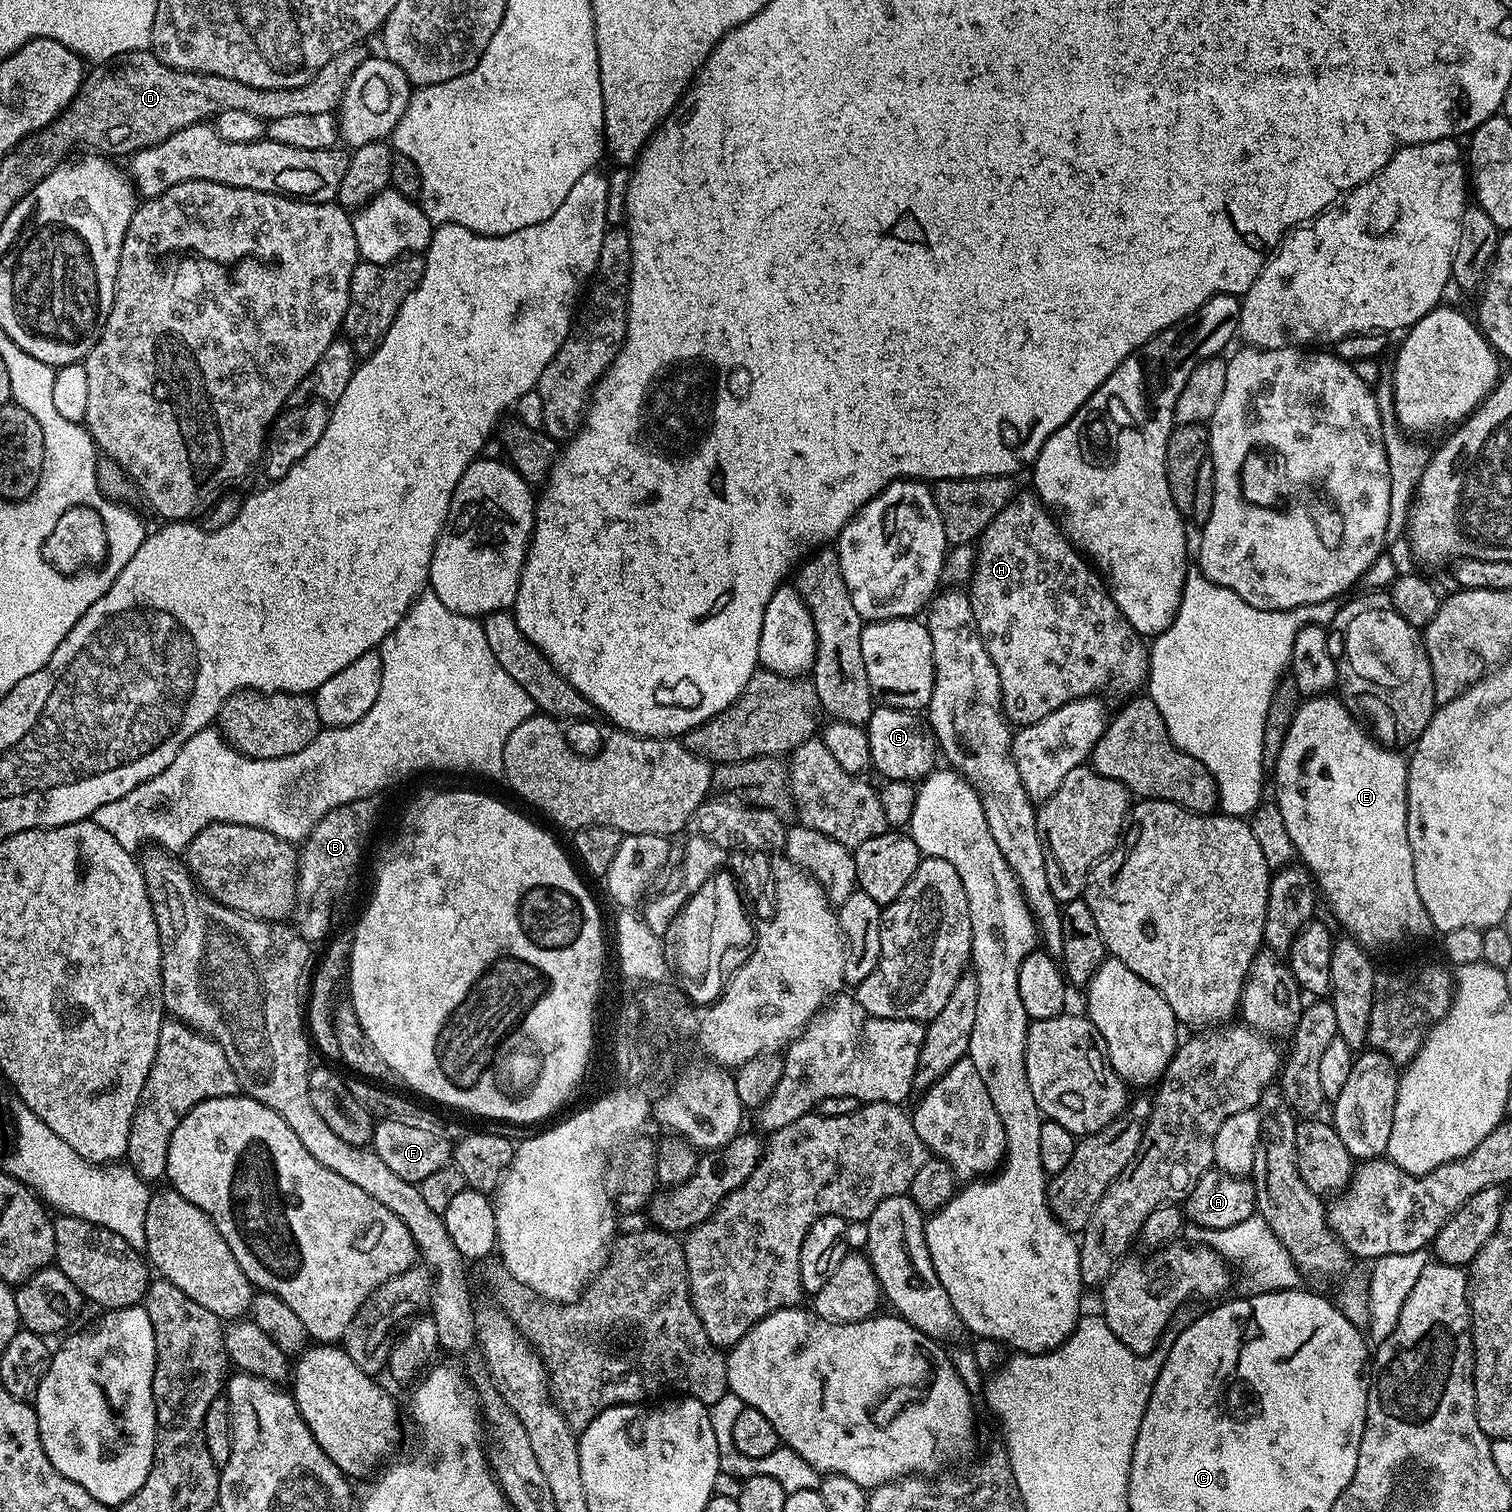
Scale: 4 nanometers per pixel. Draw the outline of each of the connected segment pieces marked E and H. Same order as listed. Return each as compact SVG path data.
M1321 694L1309 696L1301 703L1292 715L1288 732L1282 742L1282 750L1278 754L1278 762L1274 769L1276 775L1276 804L1280 807L1280 820L1284 823L1284 832L1290 843L1296 847L1309 872L1312 873L1319 891L1328 895L1328 904L1334 915L1340 919L1347 935L1360 941L1365 948L1388 948L1391 944L1404 944L1407 940L1416 940L1427 932L1433 931L1430 914L1426 914L1426 906L1422 906L1422 898L1418 898L1418 886L1414 882L1414 858L1410 854L1410 842L1406 834L1406 814L1408 813L1408 761L1399 756L1395 747L1381 743L1352 711L1344 705L1336 694Z
M1031 491L1023 492L1013 496L979 537L976 570L970 582L976 625L998 670L1004 711L1009 721L1017 720L1020 726L1038 722L1072 700L1096 696L1103 688L1135 693L1139 689L1136 687L1148 679L1150 657L1145 637L1118 610L1101 573L1073 548L1071 539L1044 501Z

